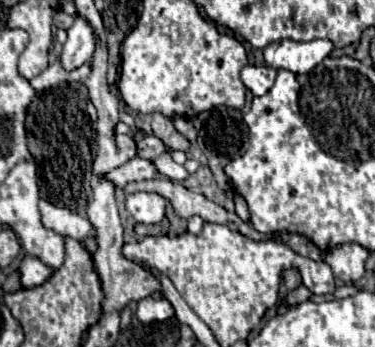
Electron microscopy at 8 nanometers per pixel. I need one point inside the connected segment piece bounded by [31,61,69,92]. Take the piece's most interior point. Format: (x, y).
(53, 75)

